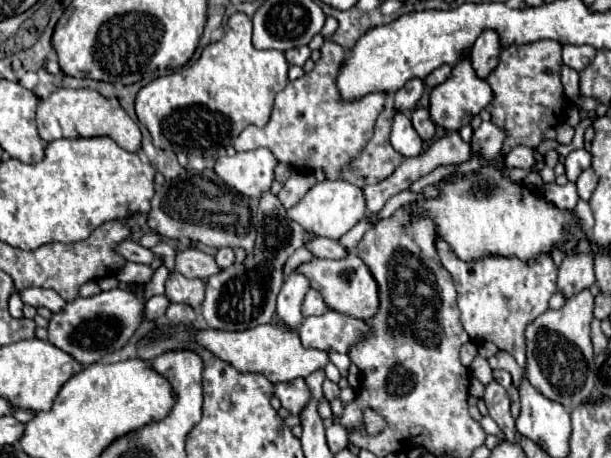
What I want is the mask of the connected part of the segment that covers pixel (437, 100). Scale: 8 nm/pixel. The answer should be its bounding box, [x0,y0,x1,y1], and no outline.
[431,56,493,130]

